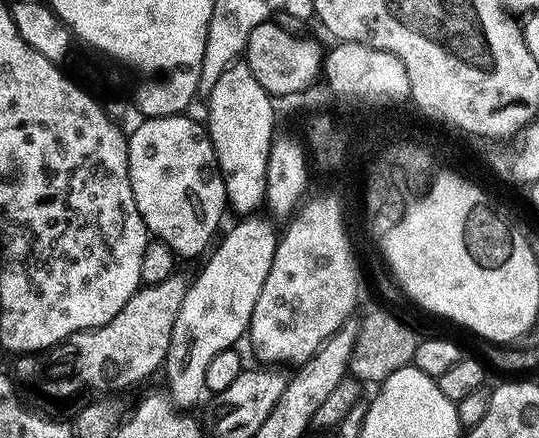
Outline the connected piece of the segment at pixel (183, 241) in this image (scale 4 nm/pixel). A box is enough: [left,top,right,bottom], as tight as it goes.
[129,114,229,261]

